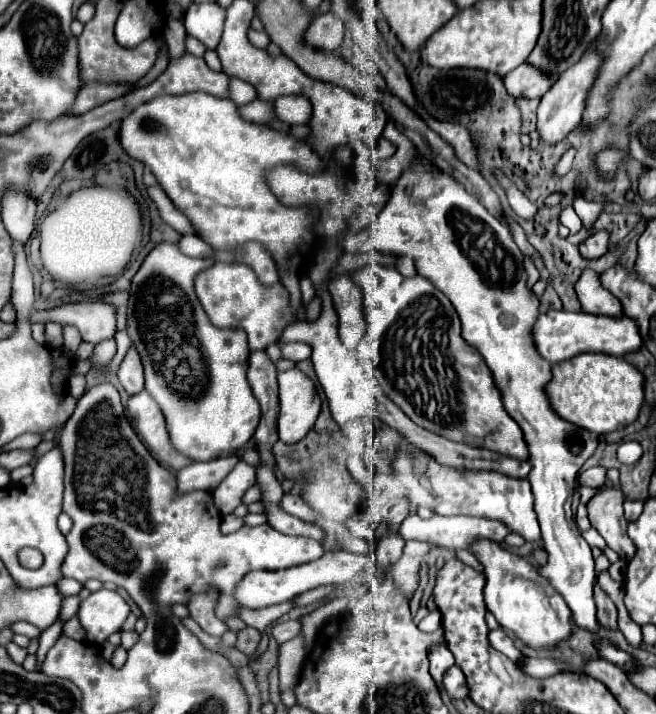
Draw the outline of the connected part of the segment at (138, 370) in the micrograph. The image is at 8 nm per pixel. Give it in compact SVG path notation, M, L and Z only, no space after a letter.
M134 347L126 353L118 369L118 379L128 395L140 393L144 389L144 369L142 369L142 361L138 359L138 351Z

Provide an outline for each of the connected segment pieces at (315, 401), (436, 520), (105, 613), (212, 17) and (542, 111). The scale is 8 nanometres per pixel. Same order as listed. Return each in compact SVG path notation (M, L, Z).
M298 369L278 373L280 415L278 437L282 443L298 443L314 427L320 413L320 397L314 383Z
M410 515L402 527L400 533L404 539L420 539L420 541L432 541L442 547L452 549L468 549L468 543L478 537L494 539L498 543L504 541L508 535L508 527L500 521L492 519L476 519L476 517L432 517L428 521L420 519L418 515Z
M98 589L80 603L78 619L86 631L86 639L100 645L112 633L122 629L128 613L130 607L116 591Z
M192 3L186 11L186 31L208 49L216 49L224 29L224 19L226 13L216 3Z
M596 51L584 53L584 57L578 61L578 65L572 65L570 69L566 69L566 73L562 73L562 77L556 81L556 85L542 95L538 111L536 111L536 117L538 117L536 131L544 143L556 145L558 141L566 139L568 133L580 123L586 91L592 87L594 73L598 71L598 67L600 67L600 55Z

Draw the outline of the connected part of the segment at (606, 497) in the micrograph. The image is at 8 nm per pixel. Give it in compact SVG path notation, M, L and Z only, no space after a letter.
M600 487L600 491L588 503L588 519L594 529L606 539L622 559L630 561L634 557L634 543L626 535L628 521L624 519L626 493L620 487Z

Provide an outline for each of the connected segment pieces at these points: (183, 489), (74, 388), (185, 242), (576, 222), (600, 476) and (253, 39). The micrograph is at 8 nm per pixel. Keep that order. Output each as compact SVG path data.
M222 457L210 463L190 463L184 469L180 469L176 473L176 481L178 481L178 493L188 493L188 491L214 491L224 477L234 469L234 465L238 463L238 457Z
M70 377L68 379L68 385L66 385L66 391L72 393L74 399L80 399L82 393L84 393L84 385L86 385L86 379L84 377Z
M184 235L178 245L180 245L180 251L190 257L202 257L202 251L212 251L198 235Z
M566 207L566 209L562 211L562 215L560 215L560 223L566 225L566 227L570 229L572 235L576 235L576 233L582 229L582 221L580 221L580 217L576 215L576 211L574 211L572 207Z
M590 467L578 475L578 483L586 487L600 487L606 481L606 469L604 467Z
M250 29L248 33L250 33L250 43L252 43L252 45L256 45L256 47L260 47L260 49L268 47L270 37L268 37L266 31L254 31L254 29Z

